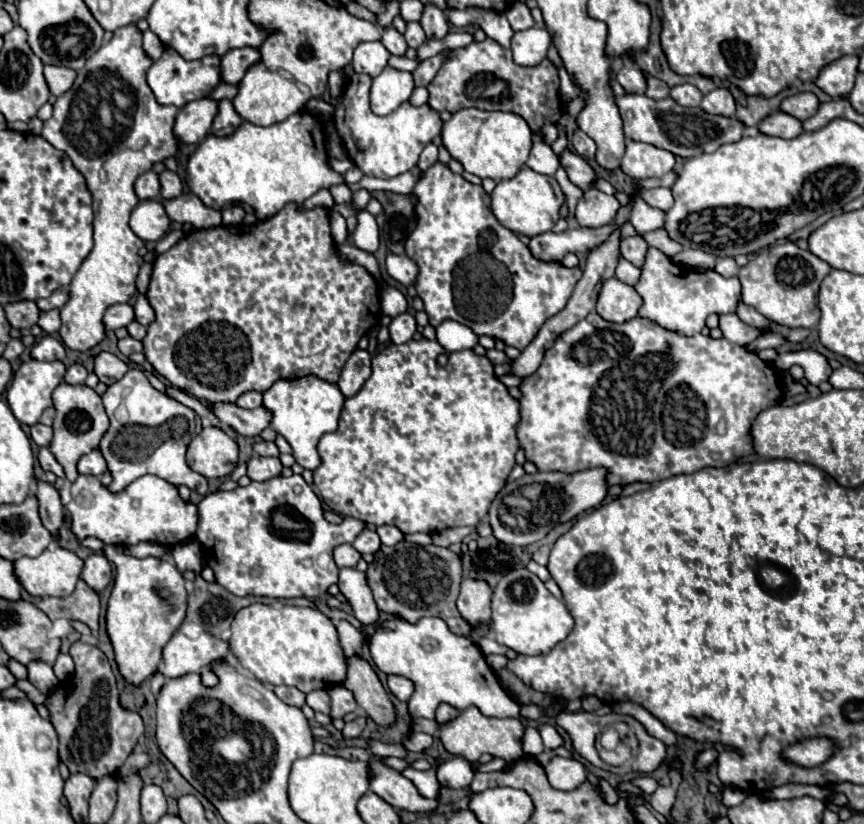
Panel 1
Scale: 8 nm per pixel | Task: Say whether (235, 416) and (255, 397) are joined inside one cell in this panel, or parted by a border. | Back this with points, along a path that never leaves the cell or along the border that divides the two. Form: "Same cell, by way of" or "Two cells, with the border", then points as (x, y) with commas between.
Two cells, with the border (236, 403), (238, 406), (240, 406), (240, 408), (250, 410), (253, 410), (254, 408), (260, 408), (260, 406), (263, 406)

